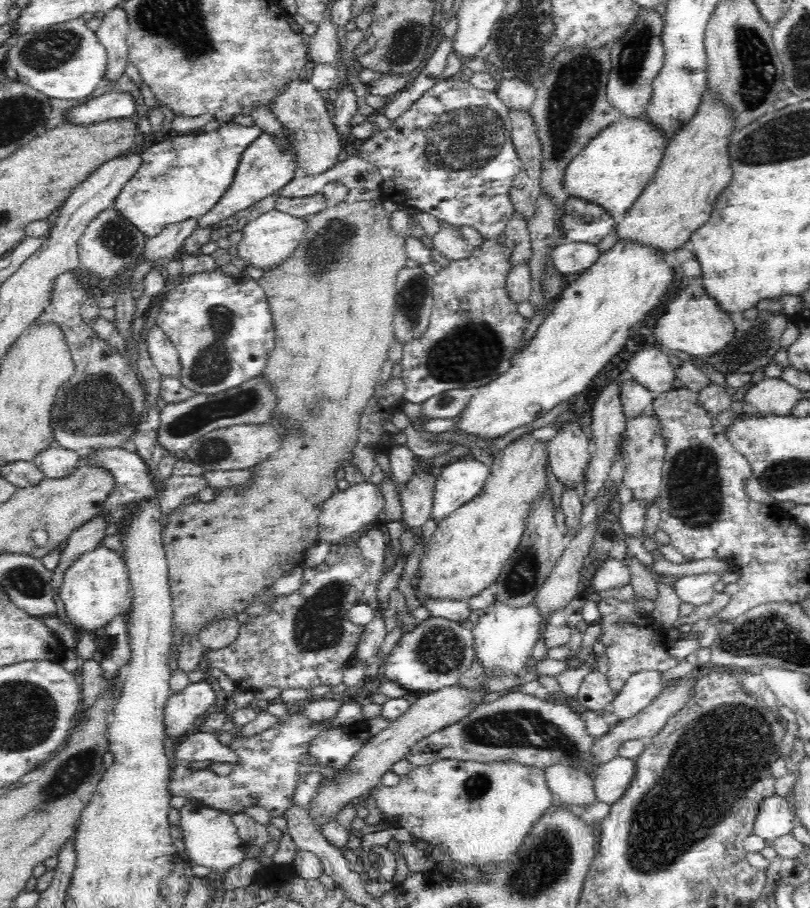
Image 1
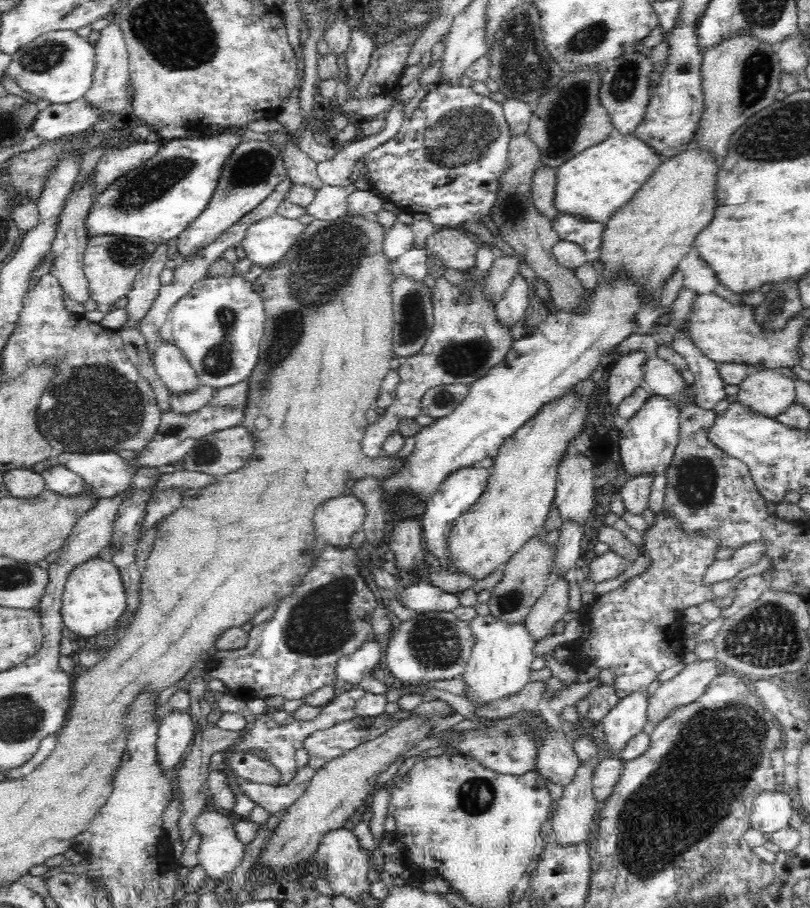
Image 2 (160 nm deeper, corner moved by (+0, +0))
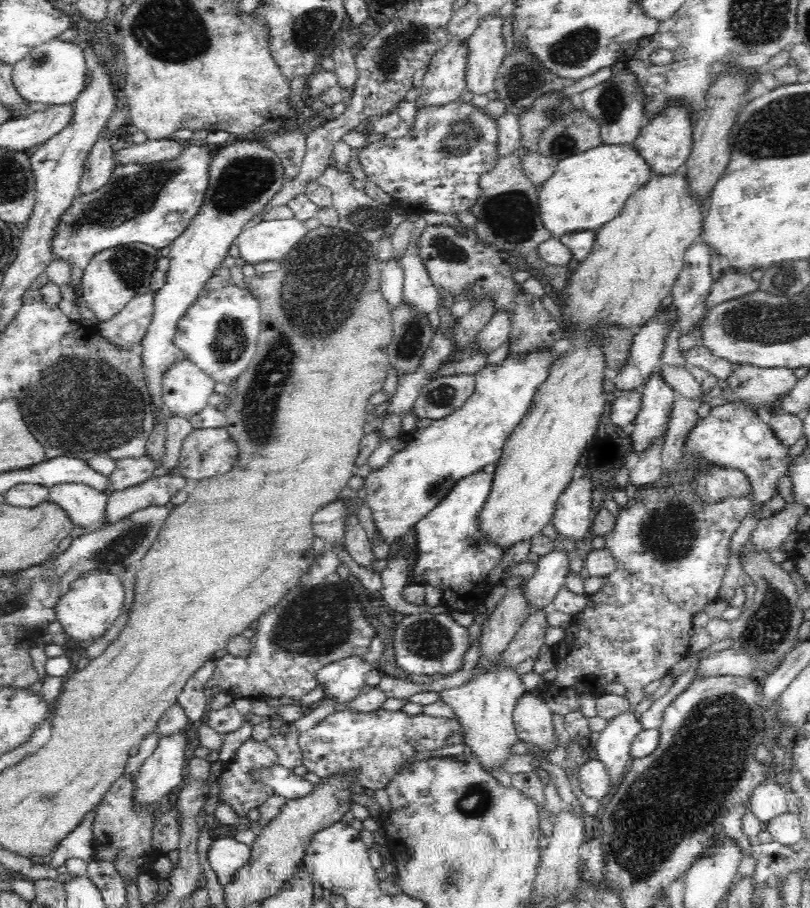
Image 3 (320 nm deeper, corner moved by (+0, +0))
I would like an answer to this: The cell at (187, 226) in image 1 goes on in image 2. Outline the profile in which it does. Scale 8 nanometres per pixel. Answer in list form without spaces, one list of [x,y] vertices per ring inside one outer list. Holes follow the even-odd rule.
[[[164,241],[155,244],[154,250],[148,255],[146,262],[140,267],[132,288],[127,292],[126,322],[116,332],[120,332],[126,325],[139,328],[139,320],[152,306],[158,296],[158,289],[162,286],[159,274],[166,268],[168,259],[175,257],[173,241]]]

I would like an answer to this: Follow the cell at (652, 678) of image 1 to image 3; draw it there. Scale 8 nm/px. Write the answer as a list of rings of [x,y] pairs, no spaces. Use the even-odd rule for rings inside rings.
[[[634,708],[622,711],[620,714],[607,719],[608,724],[604,726],[597,742],[595,742],[595,752],[598,754],[598,759],[606,764],[609,774],[611,775],[610,786],[617,786],[618,782],[624,778],[624,774],[628,770],[627,766],[631,761],[631,744],[632,741],[642,732],[642,716],[634,712]]]

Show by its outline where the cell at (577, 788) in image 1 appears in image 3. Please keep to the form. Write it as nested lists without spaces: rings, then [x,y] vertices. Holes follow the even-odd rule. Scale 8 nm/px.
[[[526,692],[513,713],[513,725],[519,740],[524,740],[544,754],[552,754],[560,746],[560,737],[552,725],[552,711],[539,697]]]

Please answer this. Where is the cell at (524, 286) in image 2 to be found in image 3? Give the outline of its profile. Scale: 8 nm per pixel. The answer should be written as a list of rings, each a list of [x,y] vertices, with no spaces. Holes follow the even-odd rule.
[[[496,309],[488,324],[479,332],[478,347],[480,351],[492,352],[509,338],[514,324],[514,313],[510,309]]]

